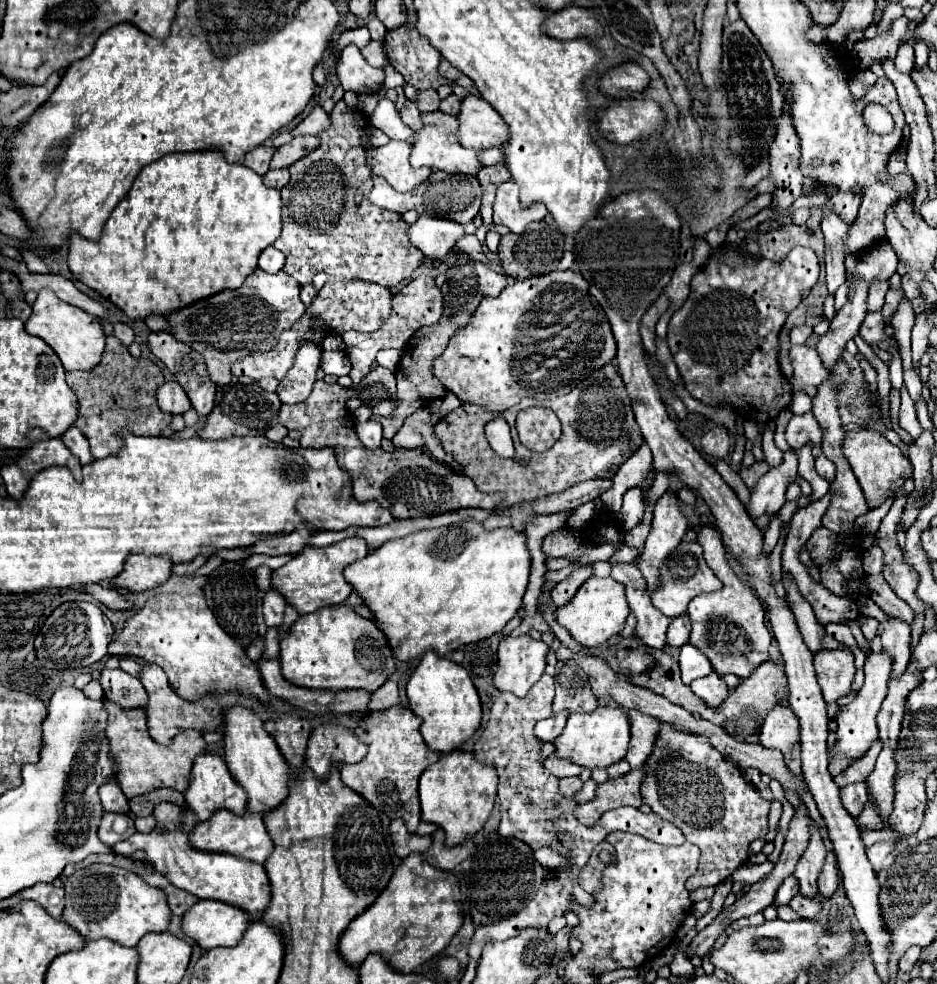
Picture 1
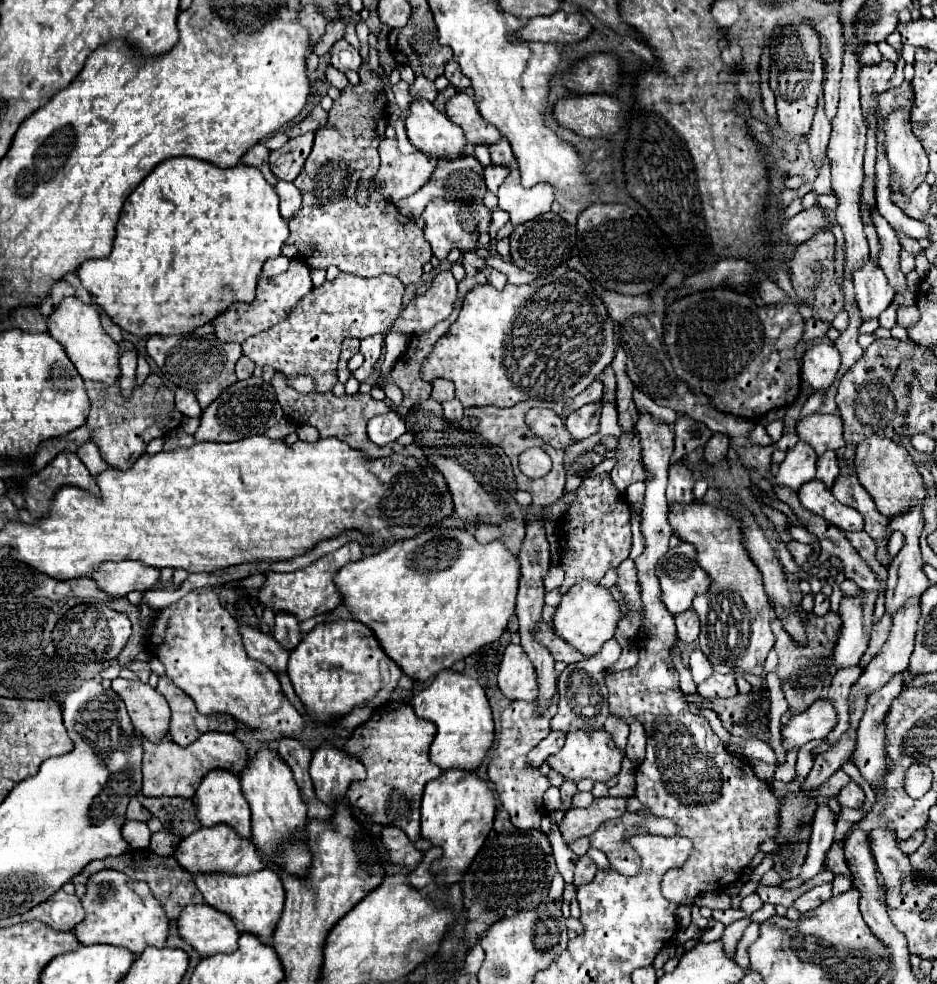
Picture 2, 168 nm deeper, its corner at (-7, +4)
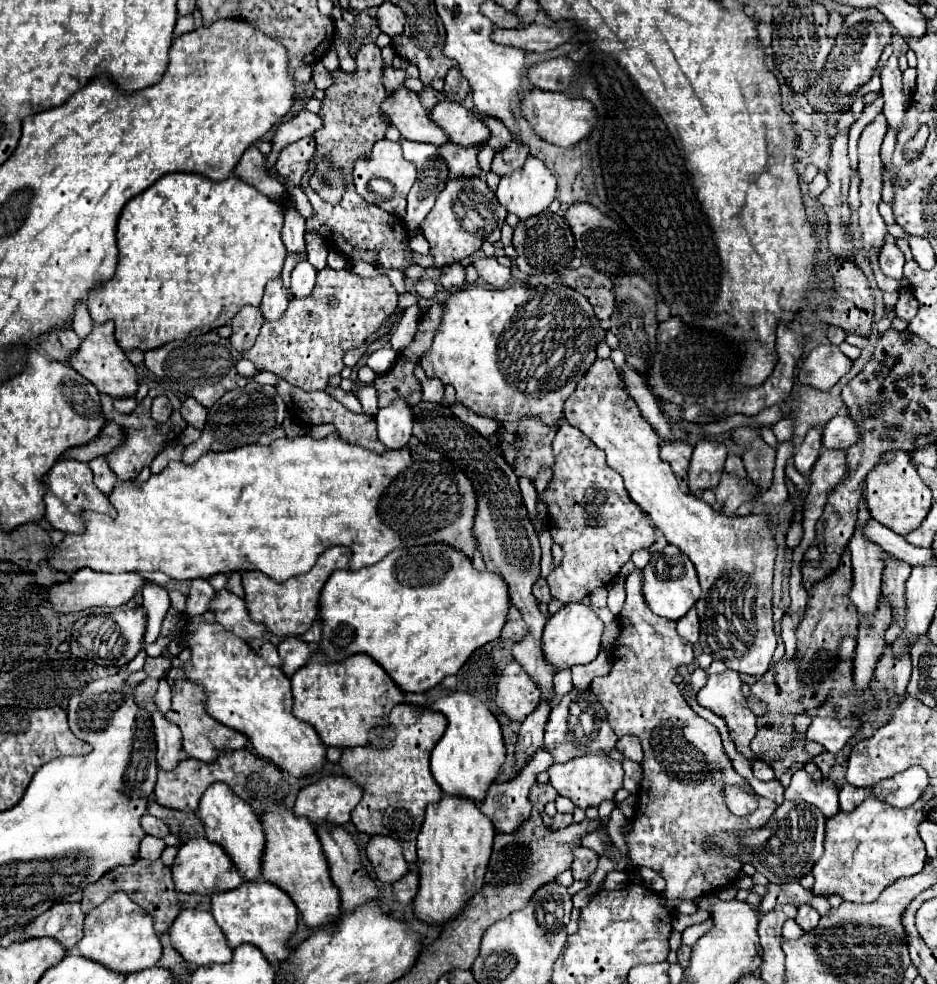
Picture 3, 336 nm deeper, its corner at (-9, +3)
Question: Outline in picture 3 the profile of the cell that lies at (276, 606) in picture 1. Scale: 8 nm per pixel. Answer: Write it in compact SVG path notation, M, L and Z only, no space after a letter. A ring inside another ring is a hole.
M284 637L284 641L278 645L278 653L282 659L282 671L290 677L308 661L310 647L300 637Z

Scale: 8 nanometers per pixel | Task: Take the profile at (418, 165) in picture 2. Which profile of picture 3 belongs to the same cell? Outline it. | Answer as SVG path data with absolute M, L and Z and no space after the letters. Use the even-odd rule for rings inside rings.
M388 139L378 141L372 149L370 159L360 159L360 163L356 163L356 167L354 167L354 185L356 185L358 195L364 201L384 207L384 209L388 209L388 213L400 215L400 217L406 215L406 195L412 189L412 185L416 183L416 179L418 179L416 165L412 161L406 161L402 157L400 145L394 141L388 141ZM378 181L382 183L382 189L374 187L374 185L378 185Z

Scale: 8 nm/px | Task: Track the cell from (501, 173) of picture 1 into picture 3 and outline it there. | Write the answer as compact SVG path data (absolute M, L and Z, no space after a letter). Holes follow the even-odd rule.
M482 117L482 119L486 121L486 125L488 125L490 133L492 133L492 139L488 141L488 145L490 145L494 151L500 151L500 149L508 147L510 141L512 141L510 131L508 131L500 121L496 121L496 119L488 119L488 117Z

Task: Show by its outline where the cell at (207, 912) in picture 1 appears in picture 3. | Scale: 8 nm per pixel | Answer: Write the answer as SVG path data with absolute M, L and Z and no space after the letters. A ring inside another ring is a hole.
M184 909L170 927L174 949L194 965L228 963L232 949L210 911Z

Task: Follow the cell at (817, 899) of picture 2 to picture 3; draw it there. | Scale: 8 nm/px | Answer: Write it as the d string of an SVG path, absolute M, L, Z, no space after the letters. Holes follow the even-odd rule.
M804 903L804 905L800 905L800 907L798 907L796 923L798 923L798 925L804 929L804 931L814 929L814 927L818 925L818 919L820 919L820 915L818 915L818 911L816 911L812 905Z

